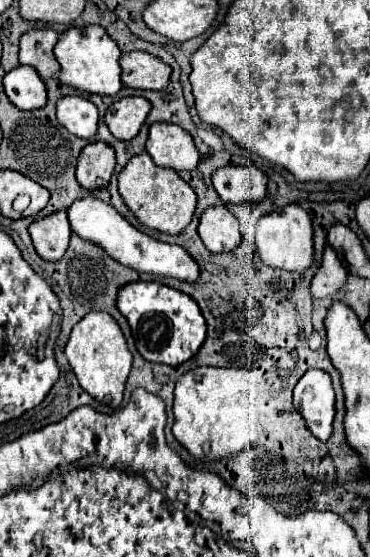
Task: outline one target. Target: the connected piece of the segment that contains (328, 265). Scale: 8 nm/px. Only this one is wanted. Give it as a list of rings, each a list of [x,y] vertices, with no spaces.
[[[324,246],[322,264],[318,266],[314,278],[312,278],[312,296],[314,298],[326,298],[332,296],[336,290],[340,290],[346,284],[346,268],[342,262],[338,262],[338,254],[334,254],[332,246]]]

